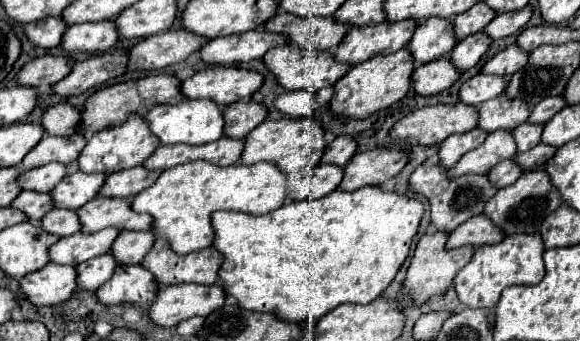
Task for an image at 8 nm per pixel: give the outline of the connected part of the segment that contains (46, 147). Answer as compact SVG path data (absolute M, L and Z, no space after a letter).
M79 133L71 137L51 137L43 135L43 139L25 155L23 167L25 169L35 169L47 163L63 163L71 165L77 161L81 149L85 147L85 137L79 137Z

